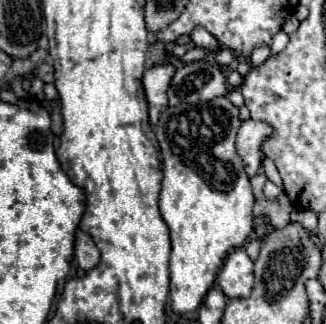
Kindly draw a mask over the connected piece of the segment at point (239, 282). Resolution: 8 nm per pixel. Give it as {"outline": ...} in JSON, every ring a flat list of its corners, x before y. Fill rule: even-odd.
{"outline":[[242,247,234,249,226,261,224,267,220,269,218,275,218,285,222,289,222,293,228,299,246,299,252,293,252,285,254,285,254,261,246,255,246,251]]}

